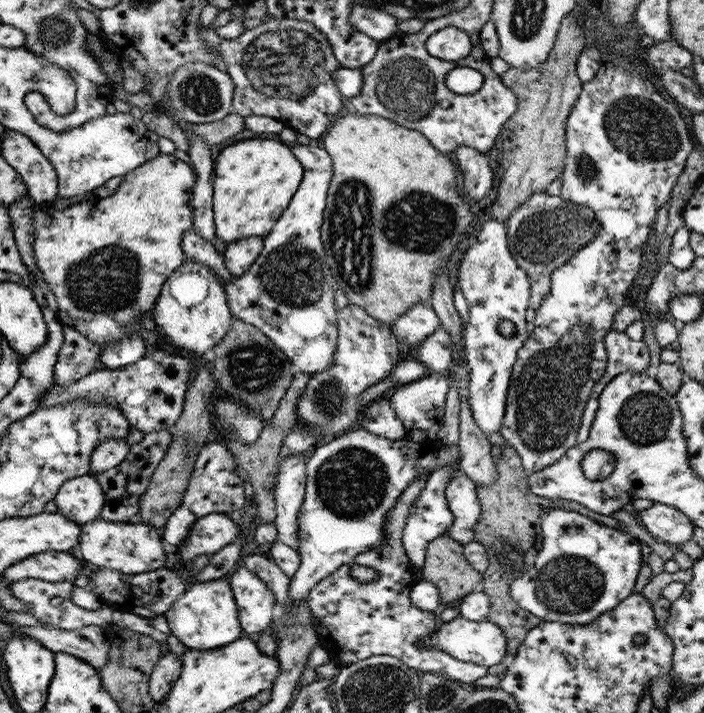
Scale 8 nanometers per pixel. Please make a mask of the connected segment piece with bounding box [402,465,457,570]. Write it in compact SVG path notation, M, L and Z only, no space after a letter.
M444 465L432 472L426 481L426 486L422 489L421 495L415 500L413 506L411 506L410 514L402 533L402 540L407 557L417 570L422 570L424 566L428 543L436 537L446 534L454 522L454 515L449 509L445 490L455 470L457 468L454 465Z

